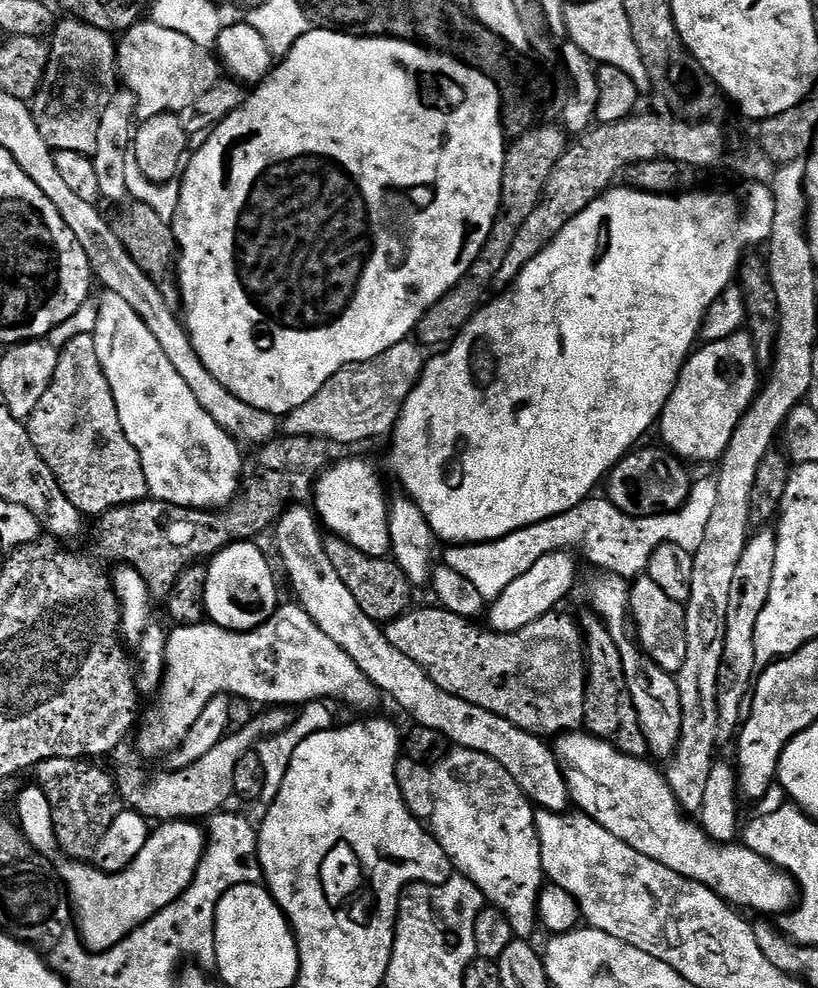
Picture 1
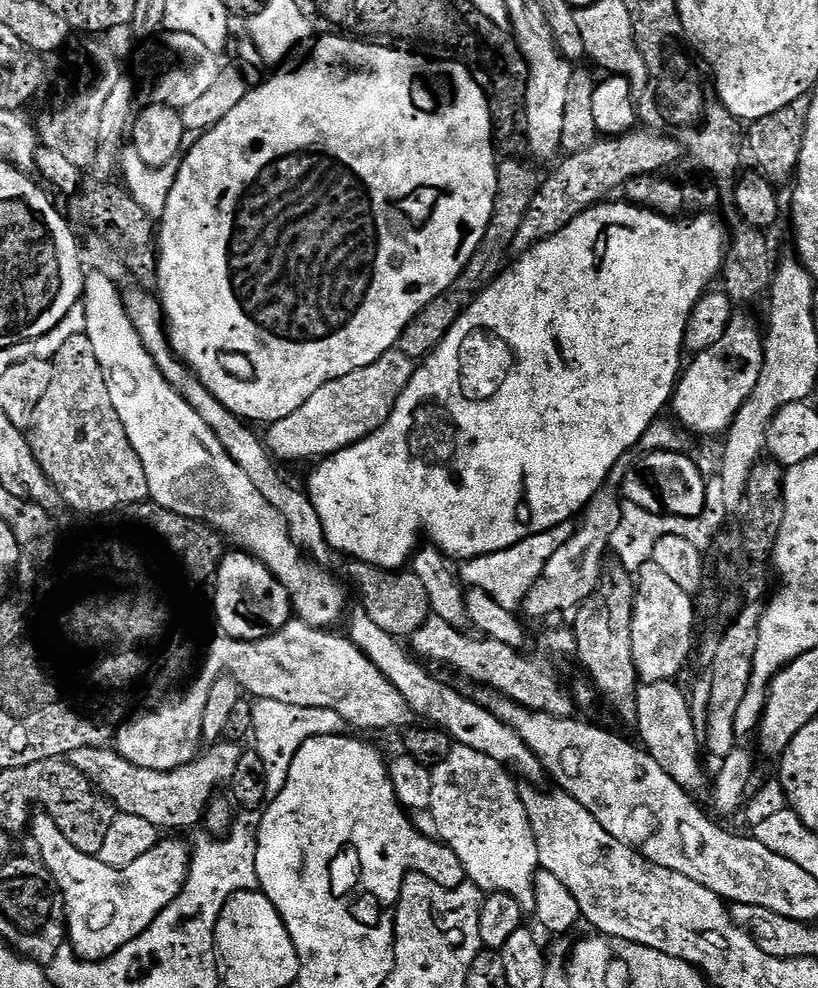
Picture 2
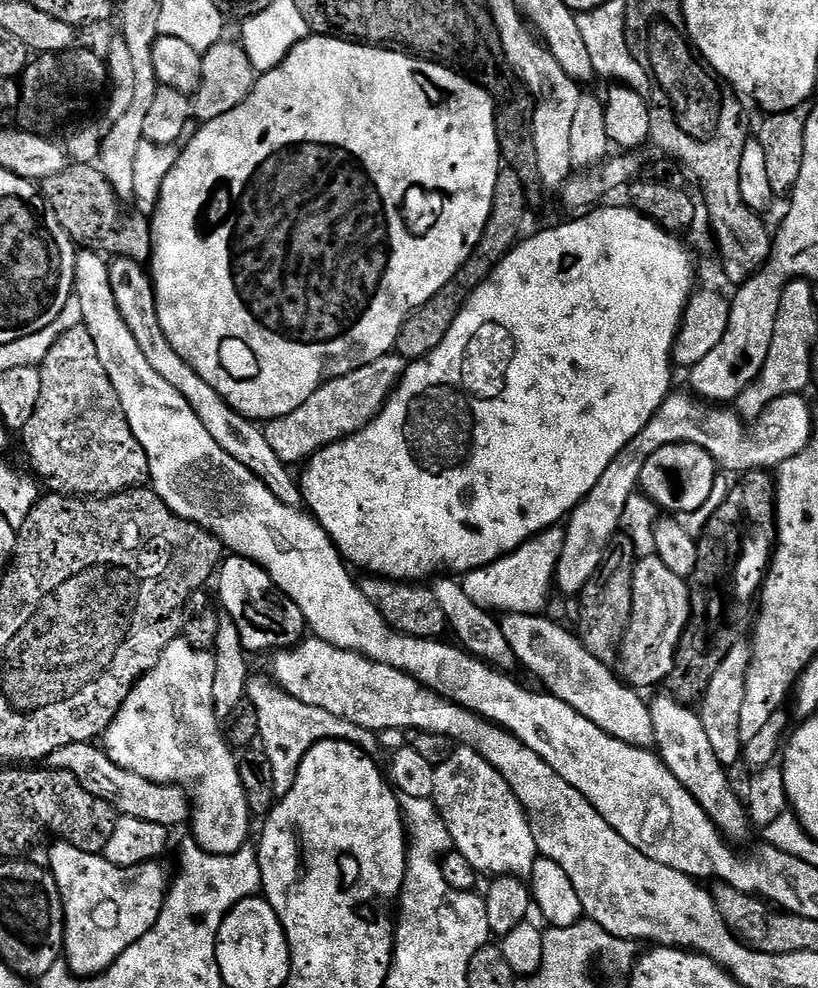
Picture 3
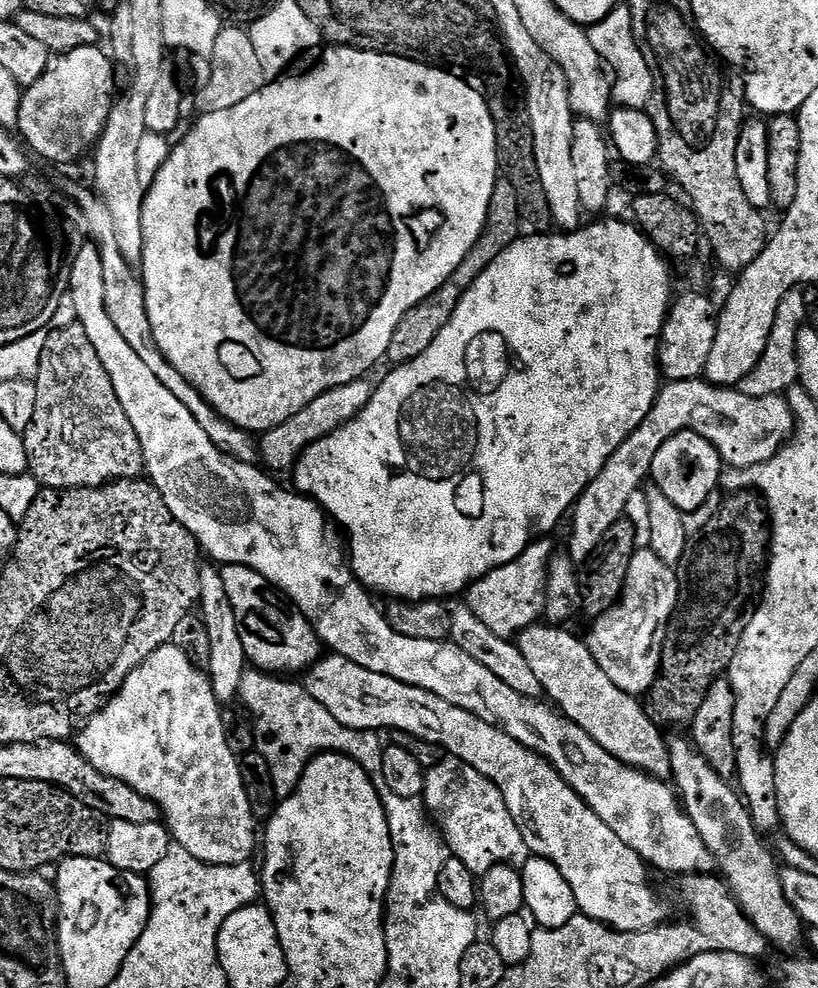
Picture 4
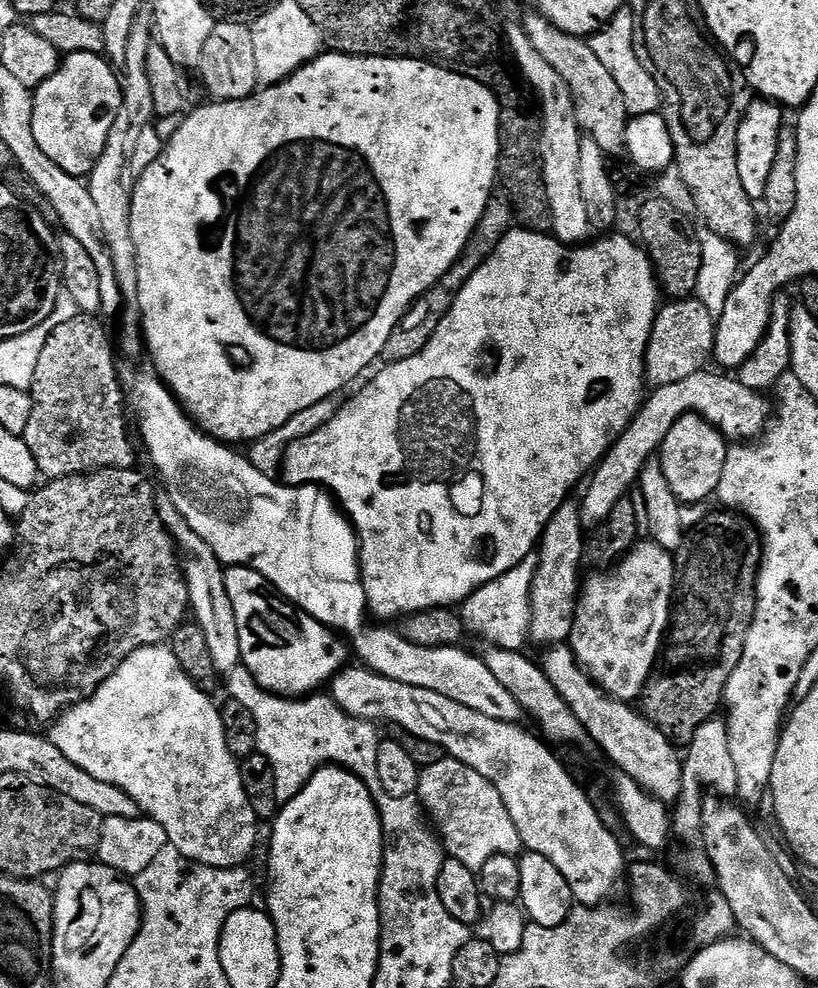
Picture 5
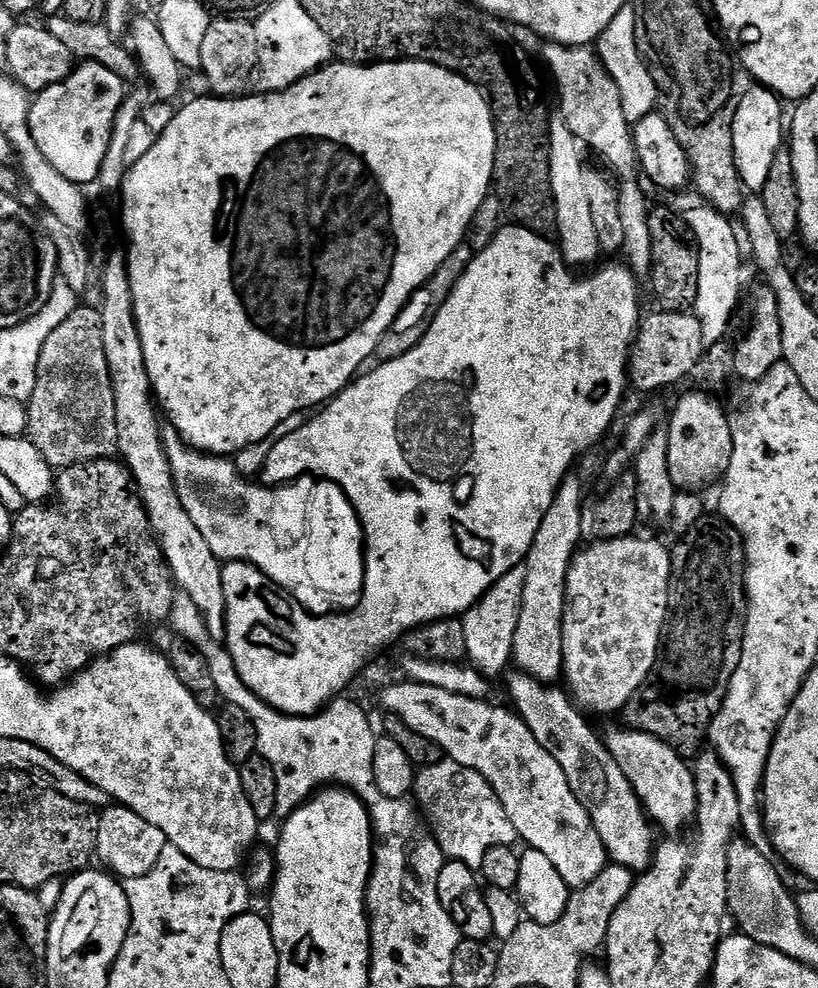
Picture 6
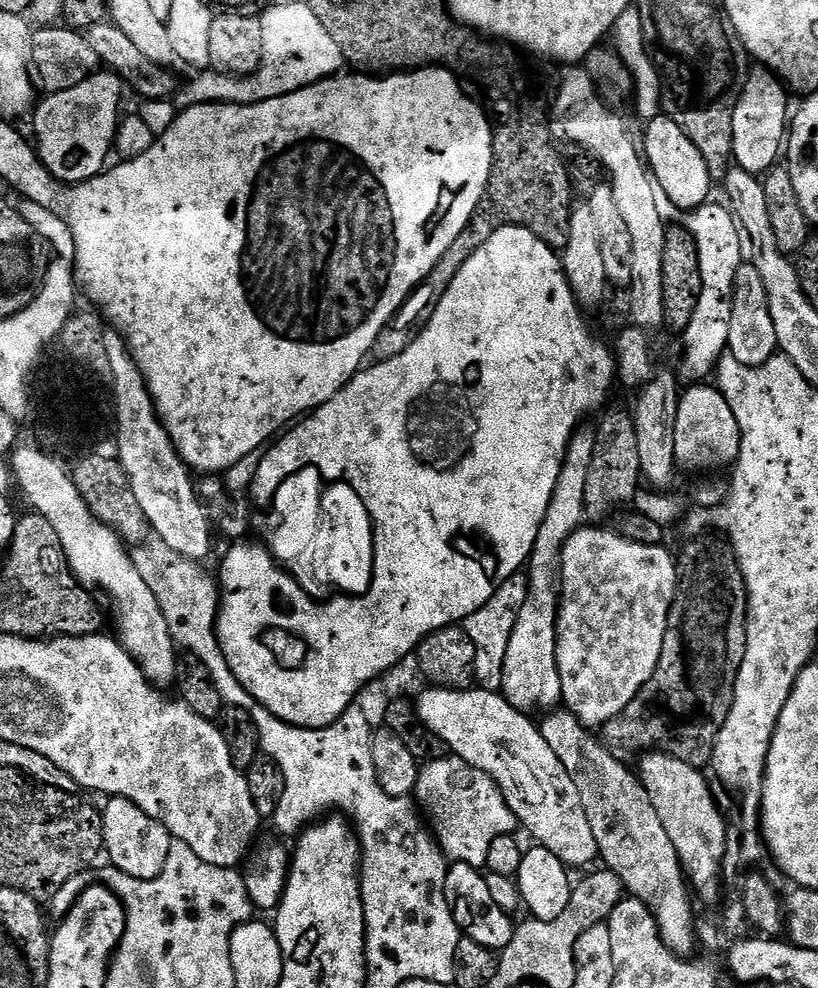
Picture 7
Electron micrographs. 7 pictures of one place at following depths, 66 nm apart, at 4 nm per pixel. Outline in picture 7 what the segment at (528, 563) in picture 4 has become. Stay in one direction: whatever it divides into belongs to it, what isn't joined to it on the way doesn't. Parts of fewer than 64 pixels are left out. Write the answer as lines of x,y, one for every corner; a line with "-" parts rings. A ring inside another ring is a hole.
523,571
515,572
502,586
496,588
495,594
482,606
482,610
474,610
467,620
463,621
464,633
474,642
476,657
474,658
474,680
487,692
500,692
504,687
504,663
506,662
506,646
510,646
510,634
514,634
514,622
518,622
518,613
526,606
528,593
528,577

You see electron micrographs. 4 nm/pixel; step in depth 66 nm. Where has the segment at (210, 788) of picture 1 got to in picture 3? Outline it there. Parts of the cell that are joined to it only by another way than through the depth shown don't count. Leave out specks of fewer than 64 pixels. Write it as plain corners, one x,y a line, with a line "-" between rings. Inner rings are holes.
95,743
71,744
65,748
60,748
53,756
48,757
46,764
47,767
57,772
69,772
94,799
107,800
109,806
115,808
117,817
140,818
142,822
154,822
169,830
175,829
175,824
180,824
183,820
185,823
189,819
190,796
183,787
175,784
155,784
144,778
138,778
136,774
130,774
128,770
122,770
120,766
110,762
110,758
105,755
103,749

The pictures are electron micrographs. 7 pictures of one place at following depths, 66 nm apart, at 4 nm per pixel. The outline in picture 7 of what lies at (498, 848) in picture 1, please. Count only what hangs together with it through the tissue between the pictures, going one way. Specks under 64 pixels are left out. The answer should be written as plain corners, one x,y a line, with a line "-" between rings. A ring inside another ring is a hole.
451,754
442,760
429,760
421,767
414,799
421,813
426,817
430,831
445,857
468,864
477,870
483,869
486,865
486,854
490,850
490,842
494,842
496,836
511,836
518,828
516,815
512,813
506,798
500,793
499,786
485,772

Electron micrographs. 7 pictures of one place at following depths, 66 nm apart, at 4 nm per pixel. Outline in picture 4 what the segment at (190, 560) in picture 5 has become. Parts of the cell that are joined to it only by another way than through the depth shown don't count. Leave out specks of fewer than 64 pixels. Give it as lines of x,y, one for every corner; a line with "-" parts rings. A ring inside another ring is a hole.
201,567
200,599
198,611
206,622
206,631
210,634
210,662
207,666
208,680
221,705
228,706
240,695
240,683
246,674
248,655
242,646
242,634
238,634
238,618
234,618
234,606
226,594
224,574
219,567

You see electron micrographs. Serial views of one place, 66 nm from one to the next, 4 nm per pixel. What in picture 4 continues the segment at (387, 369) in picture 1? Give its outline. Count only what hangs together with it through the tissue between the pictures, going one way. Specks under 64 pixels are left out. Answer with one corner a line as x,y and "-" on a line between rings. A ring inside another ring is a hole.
361,378
338,386
334,390
326,390
322,394
318,394
318,398
314,398
314,402
310,402
310,406
298,410
298,414
294,414
294,418
286,418
286,422
282,422
282,426
274,426
269,432
263,433
258,440
258,456
263,467
272,474
284,472
287,468
288,471
295,469
296,459
310,445
326,438
334,430
344,427
346,422
350,422
362,411
366,402
370,402
374,391
373,381
370,381
371,379

